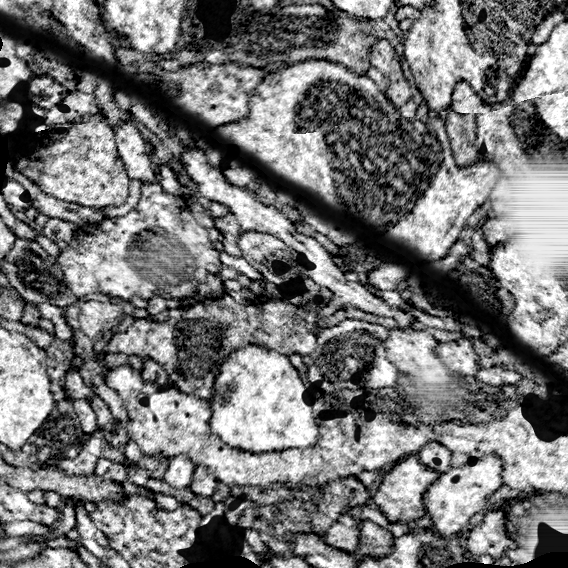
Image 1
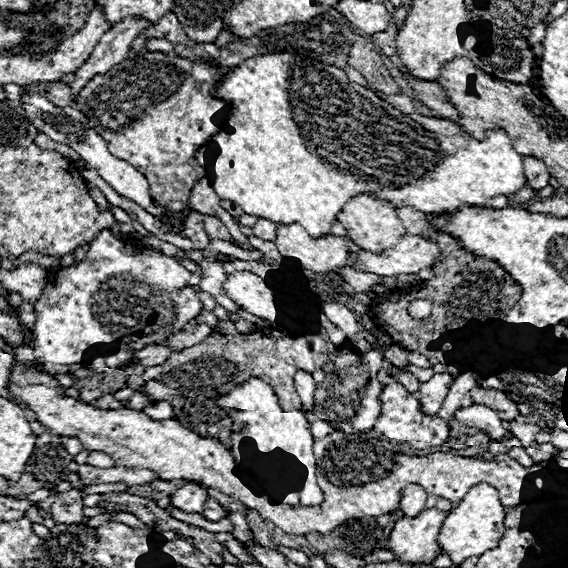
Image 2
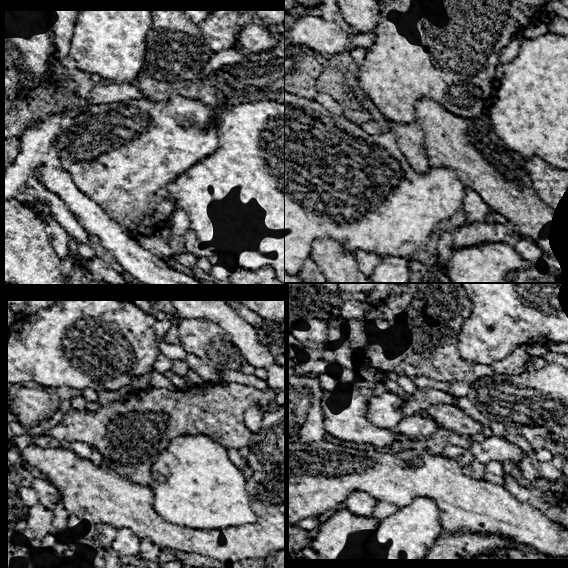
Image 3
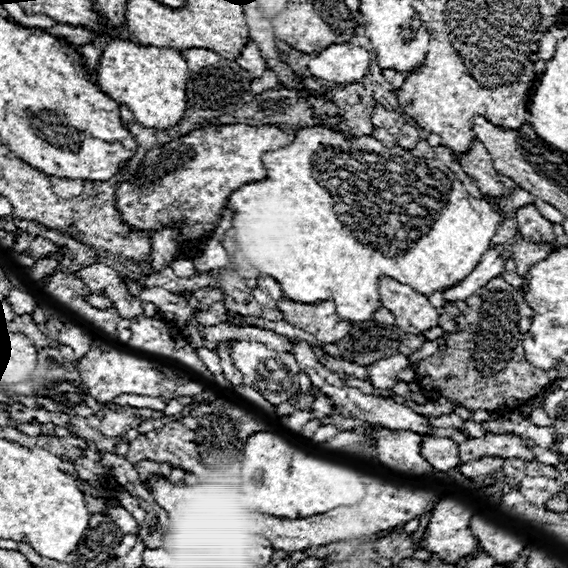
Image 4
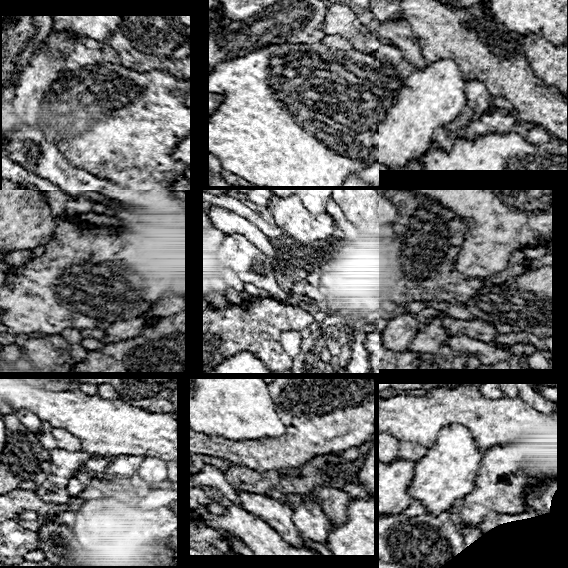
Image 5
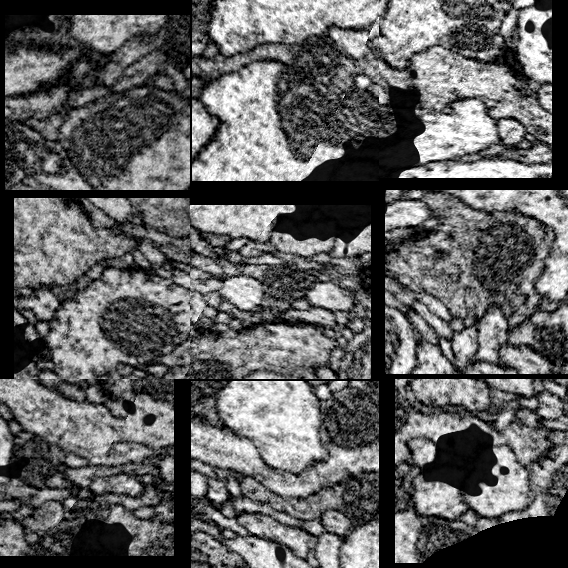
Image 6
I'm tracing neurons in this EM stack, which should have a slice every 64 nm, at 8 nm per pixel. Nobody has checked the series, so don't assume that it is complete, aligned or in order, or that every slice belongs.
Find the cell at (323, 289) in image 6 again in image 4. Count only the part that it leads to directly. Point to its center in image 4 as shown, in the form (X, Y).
(385, 373)

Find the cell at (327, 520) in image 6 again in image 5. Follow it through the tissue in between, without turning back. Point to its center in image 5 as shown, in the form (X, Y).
(333, 502)

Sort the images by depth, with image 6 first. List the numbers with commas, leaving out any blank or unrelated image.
6, 2, 5, 3, 1, 4

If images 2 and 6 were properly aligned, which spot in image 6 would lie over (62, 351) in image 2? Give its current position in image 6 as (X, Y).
(78, 364)

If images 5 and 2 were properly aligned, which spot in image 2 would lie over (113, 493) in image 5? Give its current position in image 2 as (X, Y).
(137, 515)

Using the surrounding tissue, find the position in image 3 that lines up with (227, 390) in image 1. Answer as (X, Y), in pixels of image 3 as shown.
(160, 478)

